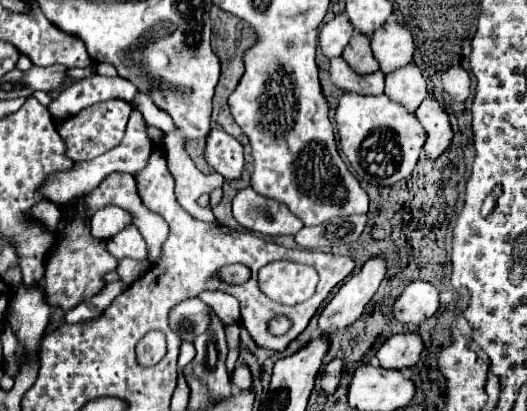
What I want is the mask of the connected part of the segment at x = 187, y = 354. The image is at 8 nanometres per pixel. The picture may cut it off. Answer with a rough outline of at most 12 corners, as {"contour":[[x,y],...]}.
{"contour":[[182,341],[178,367],[184,369],[194,359],[194,345]]}

